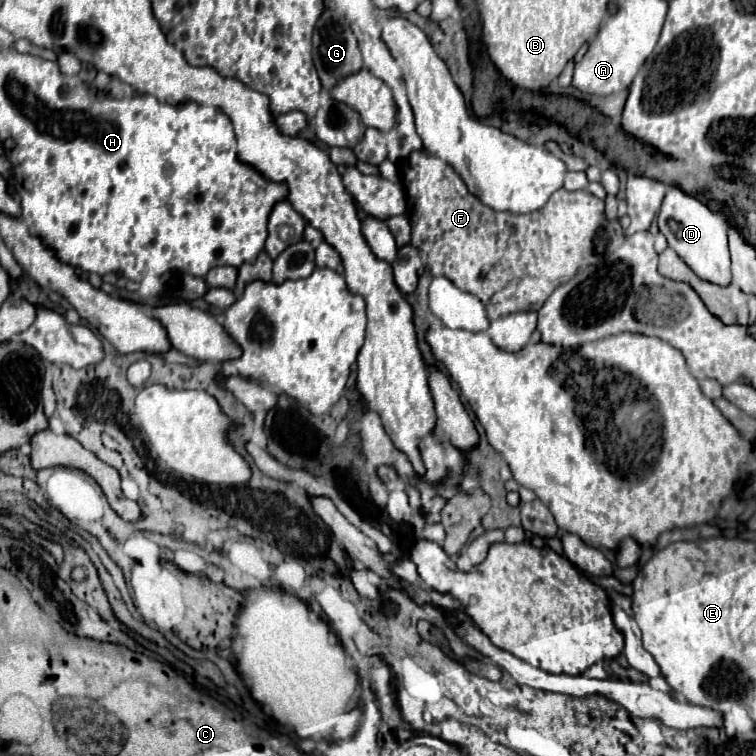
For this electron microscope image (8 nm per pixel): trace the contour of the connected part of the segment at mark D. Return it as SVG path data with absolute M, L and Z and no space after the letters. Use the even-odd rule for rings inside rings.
M669 187L665 201L661 205L661 211L659 211L659 231L665 235L669 247L677 251L681 259L685 259L687 267L699 279L713 281L719 285L731 283L725 227L727 227L725 217L719 209L711 209L707 203L683 191L681 187Z

